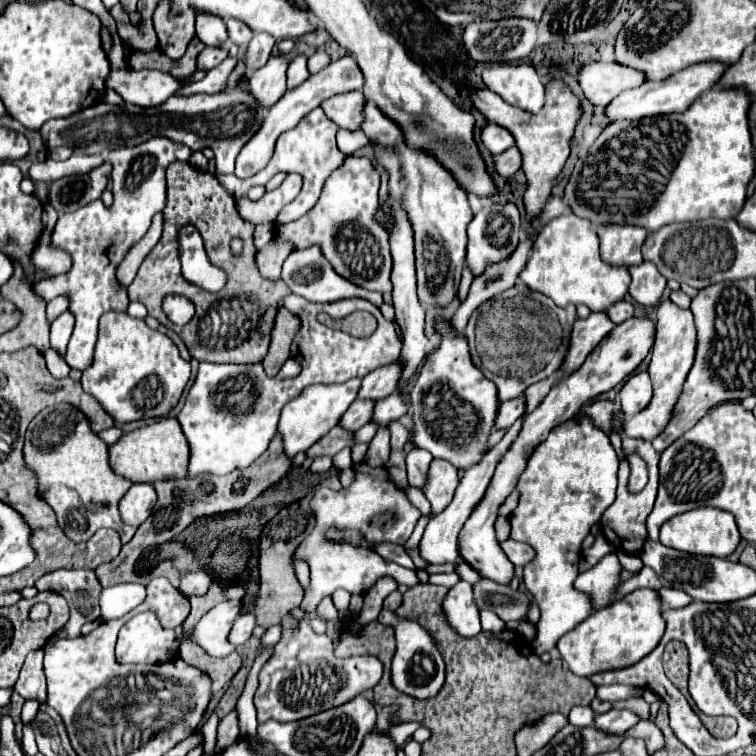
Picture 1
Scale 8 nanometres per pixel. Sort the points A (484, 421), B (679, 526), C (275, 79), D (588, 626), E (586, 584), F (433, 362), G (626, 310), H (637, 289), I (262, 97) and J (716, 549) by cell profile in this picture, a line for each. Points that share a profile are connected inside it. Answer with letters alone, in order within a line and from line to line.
A F
B J
C I
D
E
G
H

